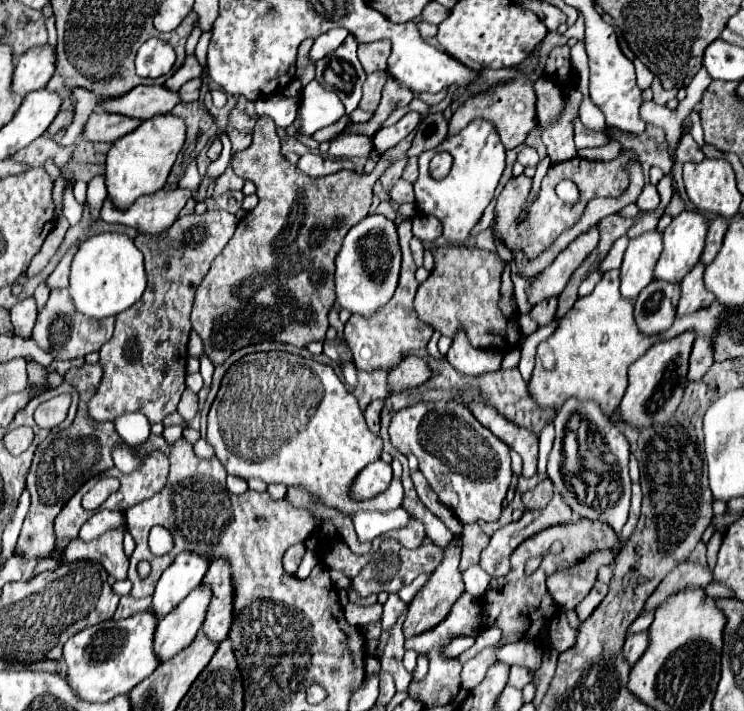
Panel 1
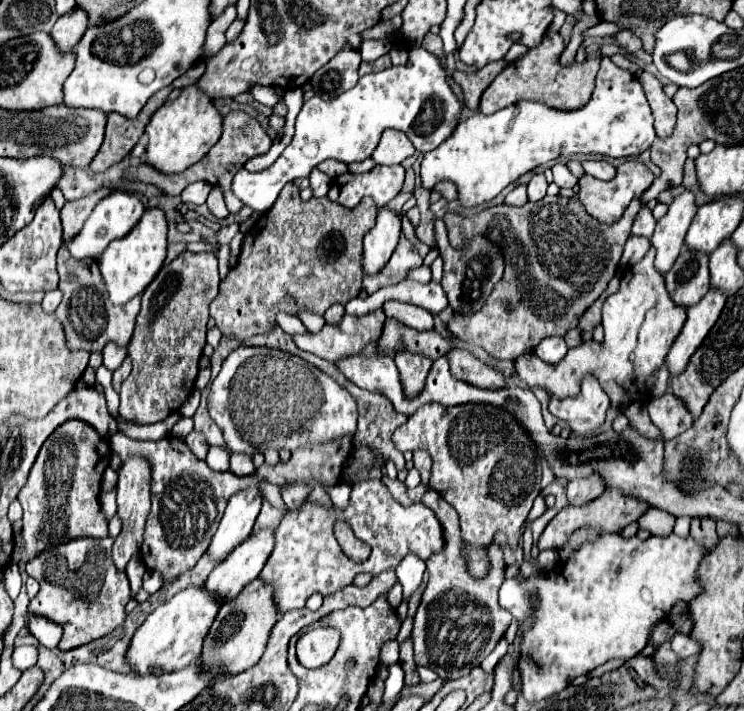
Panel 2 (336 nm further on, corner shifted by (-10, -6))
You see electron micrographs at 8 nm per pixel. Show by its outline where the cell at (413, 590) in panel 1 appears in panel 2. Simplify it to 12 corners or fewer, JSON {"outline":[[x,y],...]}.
{"outline":[[408,554],[396,568],[404,602],[416,592],[426,562]]}

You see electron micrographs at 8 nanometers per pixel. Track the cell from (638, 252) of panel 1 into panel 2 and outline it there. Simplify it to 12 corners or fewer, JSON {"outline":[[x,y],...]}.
{"outline":[[686,190],[658,220],[650,242],[654,268],[670,270],[696,214]]}

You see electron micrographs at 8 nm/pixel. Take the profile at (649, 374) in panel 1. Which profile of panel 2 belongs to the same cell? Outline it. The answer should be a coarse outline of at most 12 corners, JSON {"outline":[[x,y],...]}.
{"outline":[[710,290],[666,356],[670,376],[686,370],[716,324],[726,296]]}

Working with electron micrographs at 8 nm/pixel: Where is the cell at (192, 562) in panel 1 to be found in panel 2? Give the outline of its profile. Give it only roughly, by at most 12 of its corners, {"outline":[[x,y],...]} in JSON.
{"outline":[[234,494],[206,550],[222,562],[252,532],[262,494]]}

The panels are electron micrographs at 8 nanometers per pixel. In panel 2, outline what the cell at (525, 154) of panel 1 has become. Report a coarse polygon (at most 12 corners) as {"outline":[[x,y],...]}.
{"outline":[[534,174],[528,184],[528,200],[546,194],[544,174]]}

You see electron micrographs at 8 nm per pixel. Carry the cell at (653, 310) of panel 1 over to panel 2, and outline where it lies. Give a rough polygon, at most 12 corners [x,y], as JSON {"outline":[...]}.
{"outline":[[684,248],[664,274],[676,306],[710,290],[708,254]]}

